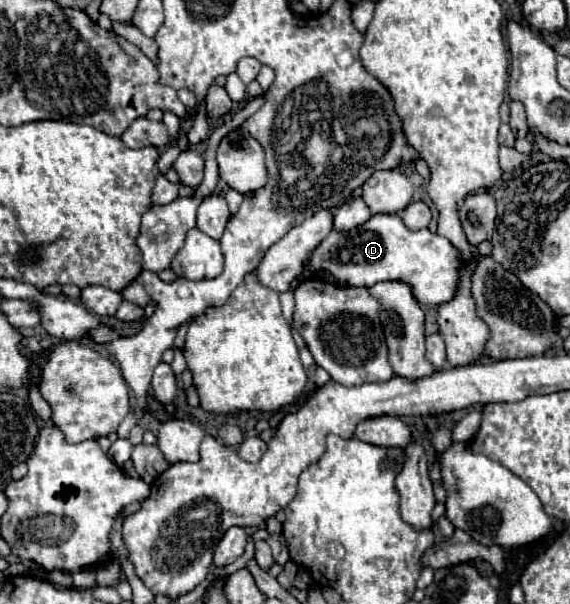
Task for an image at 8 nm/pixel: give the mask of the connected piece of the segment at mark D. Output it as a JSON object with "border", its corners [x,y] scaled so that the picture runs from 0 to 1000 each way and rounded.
{"border":[[[658,353],[637,373],[612,382],[581,382],[532,432],[525,465],[549,459],[560,449],[577,449],[602,472],[654,475],[668,465],[707,465],[721,475],[735,502],[774,505],[798,488],[805,465],[805,422],[802,412],[774,389],[753,379],[721,382],[707,373],[700,356]]]}

